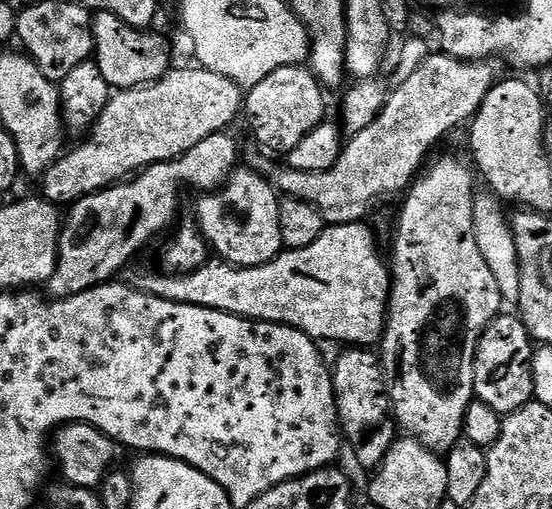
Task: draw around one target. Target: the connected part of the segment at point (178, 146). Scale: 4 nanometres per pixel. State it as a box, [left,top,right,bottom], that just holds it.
[41,68,245,208]

